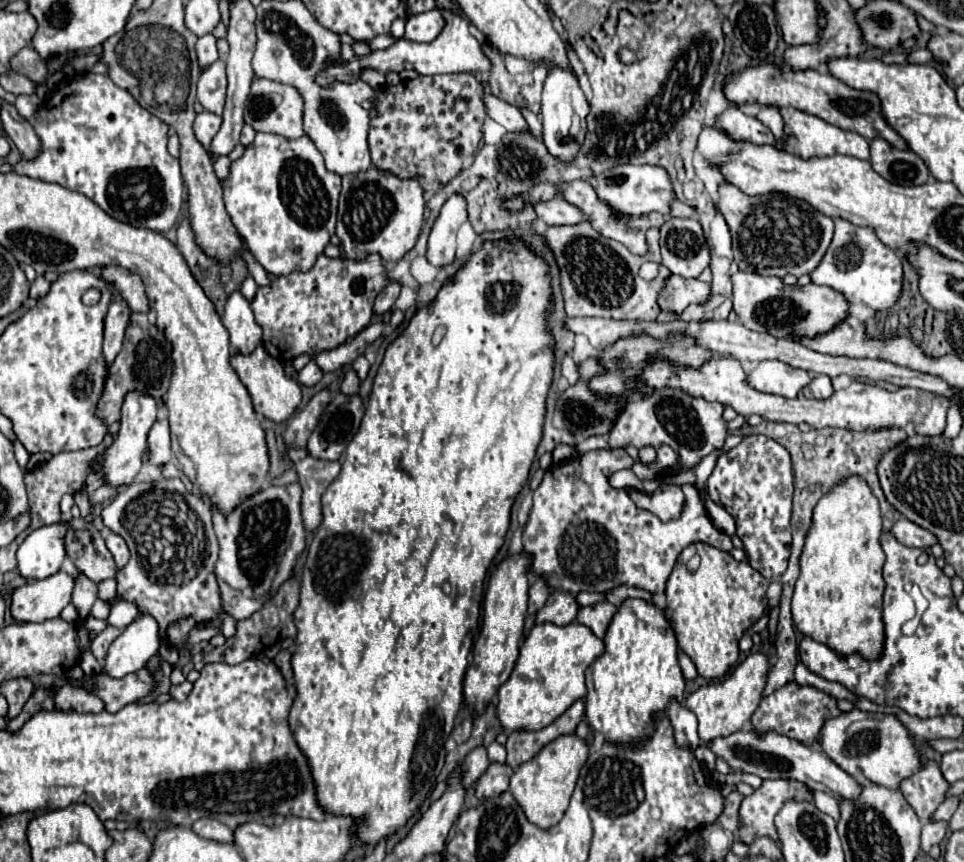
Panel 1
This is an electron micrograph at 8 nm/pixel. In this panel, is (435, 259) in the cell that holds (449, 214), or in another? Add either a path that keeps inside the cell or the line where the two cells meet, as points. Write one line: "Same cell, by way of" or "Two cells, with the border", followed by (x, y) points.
Same cell, by way of (441, 237)

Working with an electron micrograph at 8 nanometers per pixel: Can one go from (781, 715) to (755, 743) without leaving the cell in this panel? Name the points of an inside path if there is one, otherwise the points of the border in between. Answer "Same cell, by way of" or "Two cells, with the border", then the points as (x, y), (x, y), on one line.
Two cells, with the border (750, 728), (761, 734), (776, 732), (778, 735), (789, 737), (791, 740), (799, 741), (810, 747), (819, 746)

